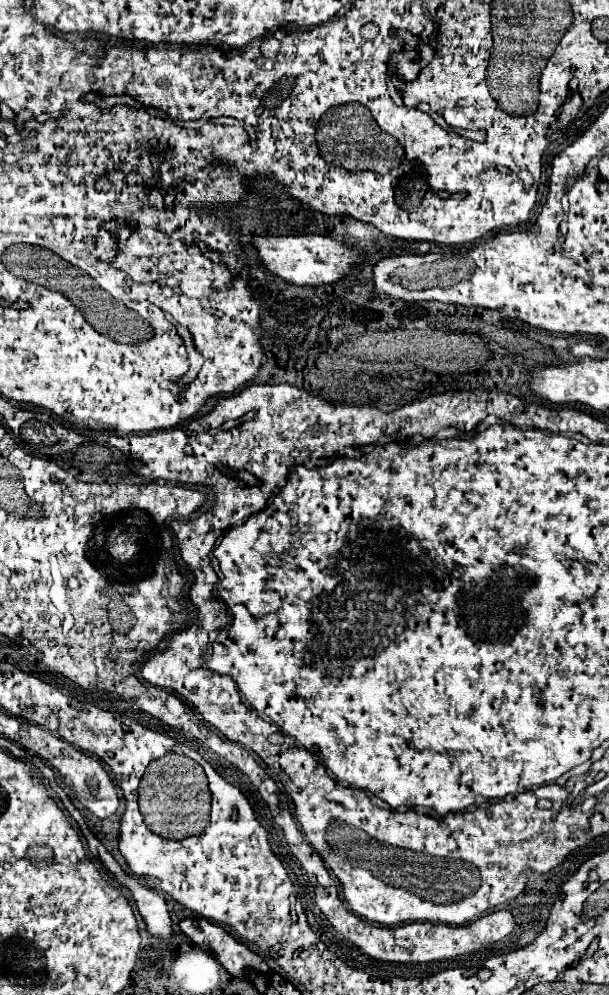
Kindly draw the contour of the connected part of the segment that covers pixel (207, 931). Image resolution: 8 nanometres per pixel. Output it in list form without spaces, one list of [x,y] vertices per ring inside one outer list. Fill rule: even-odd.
[[[184,918],[180,930],[200,948],[208,950],[232,976],[244,978],[246,968],[268,972],[268,964],[246,944],[230,936],[222,926],[204,918]]]

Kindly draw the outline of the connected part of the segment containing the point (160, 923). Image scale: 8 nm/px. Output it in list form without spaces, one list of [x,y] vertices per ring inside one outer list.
[[[100,846],[100,860],[114,874],[114,878],[132,892],[132,898],[136,900],[138,912],[142,914],[148,932],[156,938],[168,940],[172,936],[172,928],[170,928],[172,920],[170,920],[164,898],[160,894],[156,894],[154,890],[148,890],[142,884],[138,884],[134,878],[130,878],[104,846]]]

